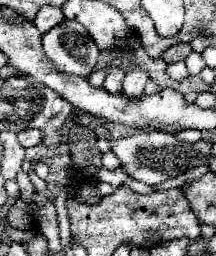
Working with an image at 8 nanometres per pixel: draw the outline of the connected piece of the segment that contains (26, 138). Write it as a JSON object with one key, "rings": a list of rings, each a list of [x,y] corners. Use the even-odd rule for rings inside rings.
{"rings":[[[26,129],[18,133],[18,141],[22,147],[34,147],[40,143],[40,131],[38,129]]]}

